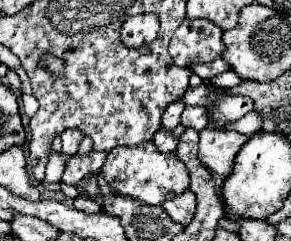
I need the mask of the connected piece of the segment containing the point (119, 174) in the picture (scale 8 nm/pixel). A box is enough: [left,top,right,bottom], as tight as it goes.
[102,141,190,205]

